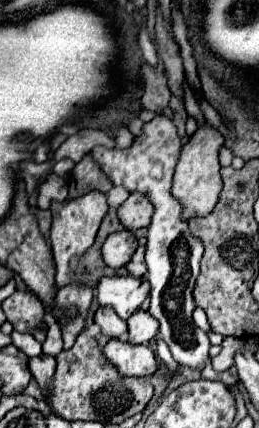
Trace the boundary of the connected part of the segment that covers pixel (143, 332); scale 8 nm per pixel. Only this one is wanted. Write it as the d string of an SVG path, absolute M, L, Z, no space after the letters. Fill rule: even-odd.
M137 310L129 320L129 342L131 344L147 344L159 330L159 324L149 312Z

